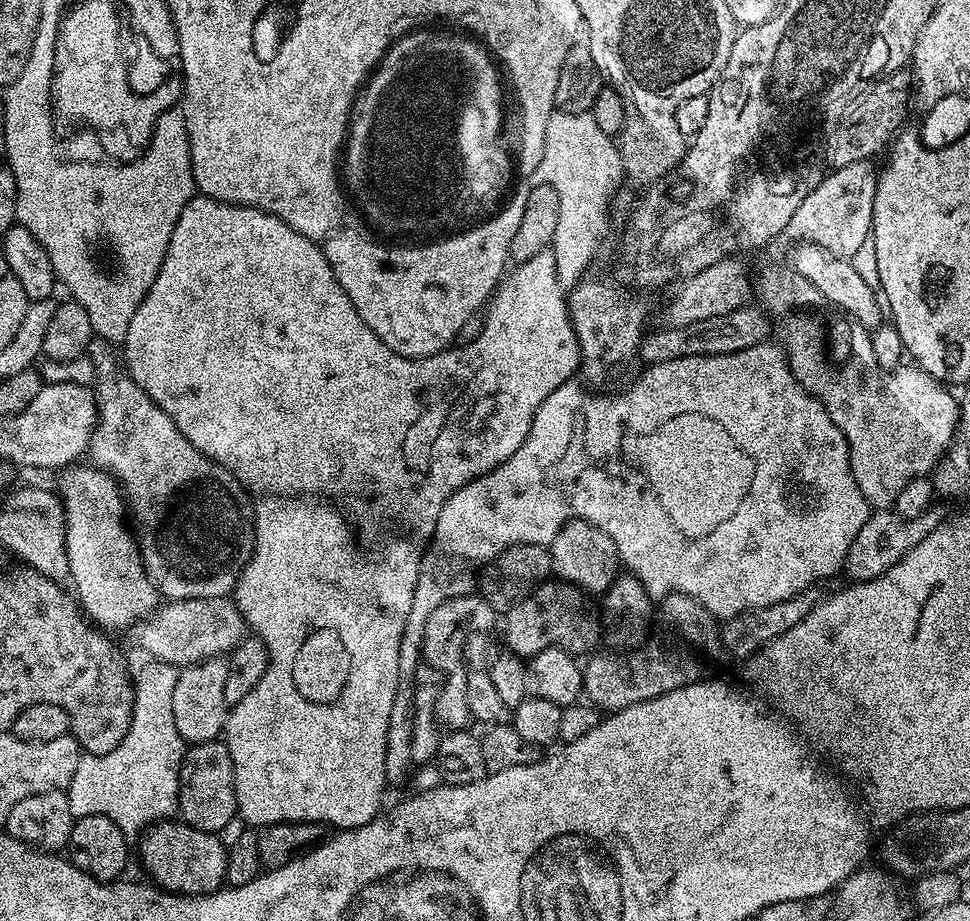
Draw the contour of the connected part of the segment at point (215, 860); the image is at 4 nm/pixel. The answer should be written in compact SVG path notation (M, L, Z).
M169 818L159 821L155 824L151 824L149 828L144 829L142 835L139 837L138 843L140 843L140 860L144 863L144 868L149 872L151 883L155 887L165 892L175 892L178 896L205 896L211 892L217 892L220 888L225 887L226 881L224 875L226 874L226 862L228 861L228 850L225 841L220 841L221 837L214 832L203 832L197 828L191 828L188 824L183 822L177 822L175 819Z

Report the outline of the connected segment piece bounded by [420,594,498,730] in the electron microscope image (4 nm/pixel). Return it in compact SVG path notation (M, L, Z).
M473 594L470 596L455 596L442 606L438 606L426 618L426 630L422 638L422 660L429 664L436 672L444 672L444 685L439 685L436 694L435 718L441 725L445 724L448 730L464 730L469 727L472 715L470 705L466 703L466 682L468 681L468 669L464 662L464 647L466 638L470 634L479 632L492 632L495 629L497 609L490 606L483 596Z

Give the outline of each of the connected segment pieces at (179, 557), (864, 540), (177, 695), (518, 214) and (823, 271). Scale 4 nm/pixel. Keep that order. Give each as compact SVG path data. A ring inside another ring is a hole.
M93 335L86 355L96 371L97 404L96 427L86 452L88 456L92 455L90 460L95 467L110 472L119 484L138 537L144 570L154 582L157 593L165 601L228 596L236 587L241 570L248 565L252 545L256 542L252 497L229 468L223 468L218 462L206 458L202 450L190 446L186 434L182 434L172 419L148 397L146 390L122 370L117 345Z
M939 506L927 508L913 520L903 520L894 510L873 511L862 526L862 530L858 530L858 538L854 538L848 551L846 573L848 572L849 577L847 579L859 582L878 578L878 574L886 574L890 566L894 566L907 552L914 550L914 546L918 546L918 542L922 542L922 538L926 538L926 534L930 534L930 530L934 530L944 519L946 512L943 512Z
M227 655L214 656L200 664L190 664L179 669L174 682L174 726L178 726L178 734L184 739L185 745L201 744L217 739L223 733L226 717L230 711L225 704L226 698L226 670L228 669Z
M527 191L514 192L511 193L512 201L497 216L490 217L485 224L469 232L460 232L437 244L424 244L421 248L387 248L384 244L372 244L371 238L360 232L345 230L337 230L323 241L324 257L326 262L330 262L334 278L338 278L338 286L346 290L362 322L366 322L366 326L370 326L370 330L374 330L381 342L394 350L394 354L408 360L424 360L427 356L438 355L455 341L462 325L491 300L509 267L510 242L526 210Z
M803 242L795 245L796 249L792 252L790 267L792 271L802 274L806 282L815 286L820 293L821 301L833 304L833 309L839 310L843 315L857 320L866 329L873 329L882 323L880 308L882 312L882 300L878 295L877 289L866 282L863 272L854 270L851 259L843 256L834 256L822 250L822 246L817 244L805 244Z

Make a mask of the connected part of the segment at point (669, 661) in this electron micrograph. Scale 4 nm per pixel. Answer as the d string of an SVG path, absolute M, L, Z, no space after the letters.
M677 592L664 597L658 604L654 631L643 643L633 647L636 648L633 652L597 651L587 657L588 664L586 660L582 668L583 695L587 703L611 714L626 706L634 706L634 702L646 702L658 698L658 694L670 694L670 690L709 679L717 671L716 663L722 657L720 629L717 617L710 615L706 606L694 598Z

